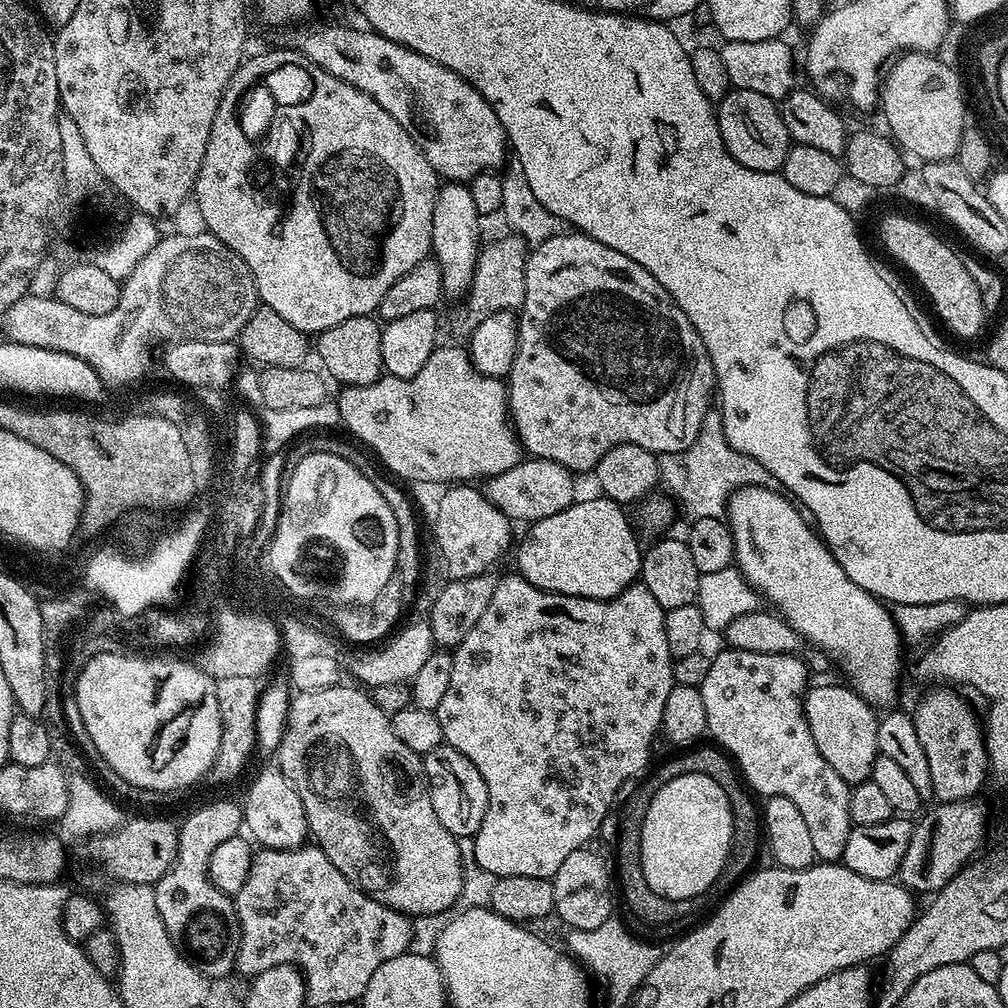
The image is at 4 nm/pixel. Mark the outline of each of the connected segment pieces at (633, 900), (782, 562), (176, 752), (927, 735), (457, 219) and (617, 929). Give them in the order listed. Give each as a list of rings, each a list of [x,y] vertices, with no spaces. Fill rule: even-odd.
[[[693,746],[681,751],[679,754],[673,755],[671,758],[665,759],[661,763],[664,764],[661,768],[654,769],[655,767],[653,767],[651,769],[651,772],[653,771],[652,785],[644,784],[641,788],[634,789],[632,797],[624,804],[624,817],[620,820],[620,841],[614,844],[614,852],[616,848],[614,876],[618,881],[619,895],[620,892],[624,895],[625,906],[640,919],[641,925],[647,926],[650,918],[658,920],[660,926],[665,925],[667,923],[667,916],[664,913],[666,907],[668,907],[672,919],[681,921],[687,917],[686,904],[705,904],[708,910],[715,909],[720,901],[724,899],[725,895],[736,887],[741,877],[753,867],[751,864],[752,858],[756,854],[756,848],[752,843],[755,842],[756,835],[759,837],[762,832],[762,816],[758,811],[758,804],[755,804],[757,801],[754,799],[753,793],[742,783],[737,769],[730,763],[729,757],[719,747],[704,747]],[[699,772],[707,776],[712,776],[714,782],[718,782],[718,786],[722,786],[722,790],[730,802],[730,806],[732,807],[732,851],[729,855],[728,863],[722,866],[722,874],[718,874],[716,881],[701,896],[695,896],[688,901],[667,901],[664,896],[654,894],[654,890],[650,890],[650,886],[644,877],[642,854],[640,853],[640,847],[642,846],[642,838],[640,837],[642,834],[642,822],[644,821],[646,810],[652,801],[654,789],[666,786],[666,782],[670,782],[682,774],[698,774]]]
[[[751,484],[739,488],[728,499],[726,523],[732,530],[732,540],[736,544],[735,563],[748,579],[749,586],[773,604],[769,605],[787,620],[801,641],[808,643],[809,640],[813,649],[823,652],[835,663],[837,660],[844,671],[843,679],[865,702],[880,710],[895,705],[892,703],[895,702],[896,691],[900,688],[900,627],[885,601],[862,590],[858,582],[850,582],[846,570],[838,566],[834,554],[818,535],[817,529],[806,519],[805,513],[775,487]]]
[[[119,651],[110,653],[100,653],[93,660],[86,662],[86,666],[81,670],[77,678],[75,693],[79,713],[86,726],[86,733],[90,734],[91,741],[95,743],[101,758],[106,765],[118,774],[119,778],[133,784],[135,787],[146,790],[164,791],[175,794],[179,788],[188,788],[191,784],[196,784],[205,775],[212,771],[212,763],[218,754],[218,742],[222,738],[222,722],[218,714],[218,698],[216,697],[216,680],[212,679],[200,669],[196,662],[191,659],[179,660],[176,656],[119,656]]]
[[[936,686],[933,692],[928,692],[916,704],[916,712],[911,713],[914,730],[918,730],[918,739],[922,751],[926,754],[926,763],[930,765],[930,782],[932,795],[939,803],[970,800],[977,795],[976,791],[990,776],[988,767],[988,751],[984,745],[984,730],[981,721],[976,721],[972,708],[950,686]]]
[[[444,182],[439,185],[434,202],[431,255],[442,270],[444,296],[463,297],[467,293],[480,254],[480,223],[482,217],[474,206],[474,194],[470,194],[464,182]]]
[[[619,918],[602,922],[602,926],[594,930],[573,928],[567,934],[567,951],[591,973],[597,985],[600,983],[608,991],[609,998],[616,1004],[627,1005],[631,1001],[658,959],[655,946],[643,944],[638,937],[632,936],[631,930]]]

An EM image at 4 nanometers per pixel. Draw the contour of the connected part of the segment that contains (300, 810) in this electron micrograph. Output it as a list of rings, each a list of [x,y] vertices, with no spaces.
[[[271,767],[262,769],[253,778],[248,793],[245,794],[244,800],[242,799],[244,824],[252,831],[251,839],[260,848],[286,850],[301,847],[310,836],[302,798],[296,787],[280,772],[279,767]]]

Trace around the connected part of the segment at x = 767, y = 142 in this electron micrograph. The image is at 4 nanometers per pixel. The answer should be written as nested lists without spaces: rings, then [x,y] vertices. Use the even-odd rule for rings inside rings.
[[[733,88],[726,99],[719,101],[716,121],[722,142],[734,162],[742,162],[742,166],[755,172],[780,172],[783,169],[790,141],[777,101],[754,94],[754,90]]]

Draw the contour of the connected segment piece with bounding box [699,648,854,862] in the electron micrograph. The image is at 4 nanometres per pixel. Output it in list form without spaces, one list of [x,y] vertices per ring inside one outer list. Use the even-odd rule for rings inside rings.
[[[737,648],[723,651],[712,656],[710,674],[699,686],[706,705],[707,735],[713,736],[717,740],[713,741],[731,757],[743,783],[757,797],[781,796],[798,806],[821,861],[839,861],[854,827],[850,818],[852,788],[838,778],[830,762],[814,746],[814,734],[804,713],[804,693],[810,687],[807,663],[791,652],[754,654]]]

